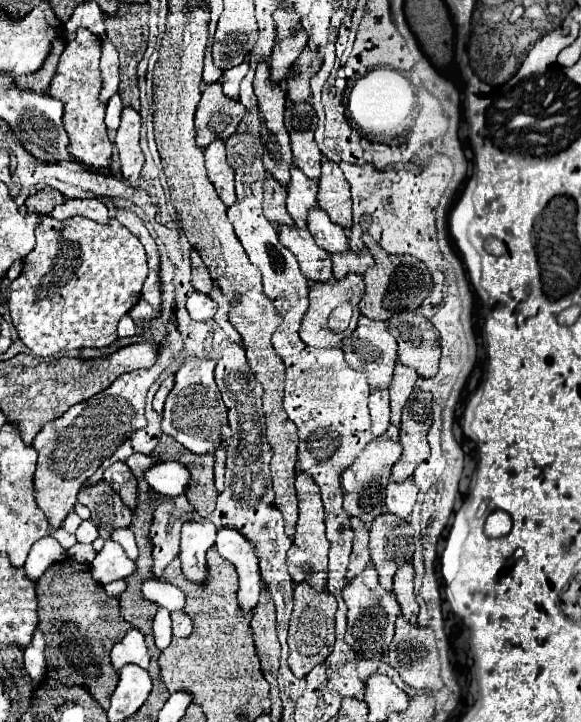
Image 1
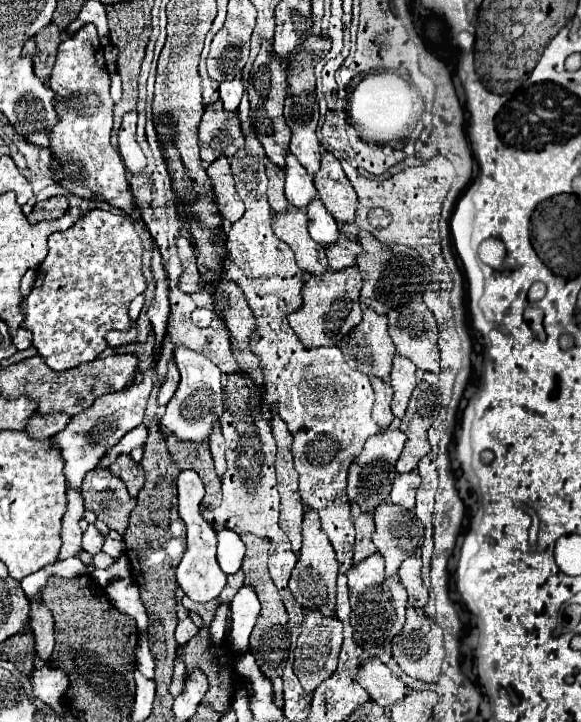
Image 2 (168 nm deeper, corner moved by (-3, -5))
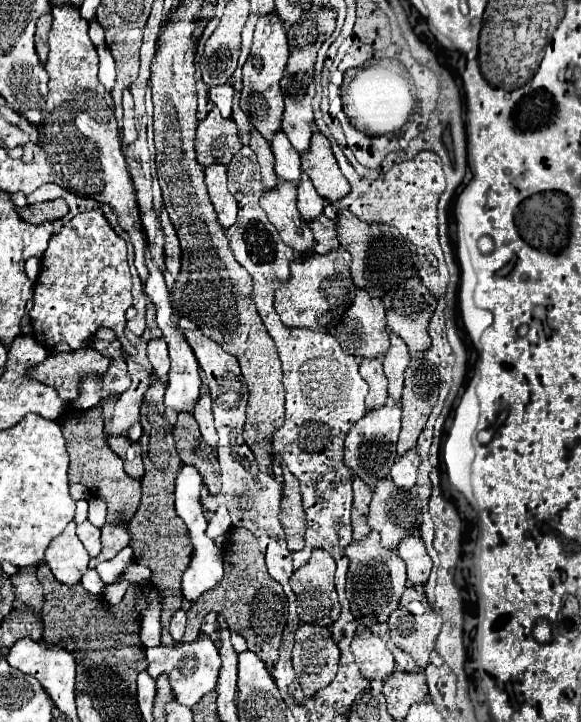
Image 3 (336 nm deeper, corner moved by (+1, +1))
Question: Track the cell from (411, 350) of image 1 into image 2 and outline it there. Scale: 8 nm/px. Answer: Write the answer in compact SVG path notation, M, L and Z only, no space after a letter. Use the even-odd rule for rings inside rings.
M413 299L411 303L405 303L403 307L391 309L387 313L389 317L389 335L397 347L397 353L403 357L409 357L419 369L439 373L439 347L437 347L437 325L433 313L427 309L423 299Z

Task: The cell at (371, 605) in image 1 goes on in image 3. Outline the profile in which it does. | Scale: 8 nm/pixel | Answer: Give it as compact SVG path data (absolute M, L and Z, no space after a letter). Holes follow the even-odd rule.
M371 531L363 541L351 543L345 549L349 557L349 571L347 571L347 599L351 603L351 613L355 619L361 619L367 629L373 629L379 623L387 623L389 615L399 609L399 599L405 591L407 575L403 559L389 549L383 549L379 543L379 535Z

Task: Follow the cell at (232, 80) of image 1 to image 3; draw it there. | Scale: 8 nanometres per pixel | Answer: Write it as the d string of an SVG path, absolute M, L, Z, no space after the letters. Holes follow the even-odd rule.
M229 83L217 85L217 87L211 87L211 89L209 89L209 99L213 101L215 107L219 107L219 111L221 111L223 117L231 117L233 93L235 93L235 89L233 89Z

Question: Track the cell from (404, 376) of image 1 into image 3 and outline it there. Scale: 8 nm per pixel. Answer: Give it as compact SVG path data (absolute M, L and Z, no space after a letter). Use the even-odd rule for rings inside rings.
M389 333L389 341L391 341L391 347L383 357L383 367L389 379L389 397L395 403L399 403L401 391L403 391L403 373L409 365L409 351L407 351L407 345L393 333Z

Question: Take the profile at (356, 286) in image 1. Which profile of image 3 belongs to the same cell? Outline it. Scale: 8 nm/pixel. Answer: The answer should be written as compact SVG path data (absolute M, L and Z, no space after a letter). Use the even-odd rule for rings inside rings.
M339 247L327 255L305 255L291 265L291 279L275 295L275 309L287 327L305 327L313 331L333 331L351 307L357 287L351 279L351 255Z

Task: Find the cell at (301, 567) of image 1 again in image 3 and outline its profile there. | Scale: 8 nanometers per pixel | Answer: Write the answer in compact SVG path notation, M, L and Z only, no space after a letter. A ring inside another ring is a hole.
M313 549L309 561L291 575L289 585L291 585L293 593L297 595L297 605L299 605L297 613L299 613L303 623L331 627L335 623L335 619L339 617L341 605L337 601L333 575L335 575L335 559L327 551L323 551L323 549Z

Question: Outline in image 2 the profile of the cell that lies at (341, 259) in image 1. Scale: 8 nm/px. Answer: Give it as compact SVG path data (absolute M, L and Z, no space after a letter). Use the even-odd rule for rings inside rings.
M341 235L331 247L325 247L325 253L329 259L329 267L333 271L339 271L343 267L351 267L357 263L357 255L361 253L361 247L357 241L351 241L345 235Z

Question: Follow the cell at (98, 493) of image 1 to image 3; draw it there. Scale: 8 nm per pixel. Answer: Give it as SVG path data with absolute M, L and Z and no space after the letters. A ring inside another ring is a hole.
M93 407L87 411L75 409L75 413L67 413L63 421L59 421L65 447L69 453L69 483L81 483L89 489L93 497L101 497L107 501L107 523L119 523L121 519L131 519L139 501L141 501L141 483L131 479L123 471L123 461L109 449L103 435L103 415L101 407Z

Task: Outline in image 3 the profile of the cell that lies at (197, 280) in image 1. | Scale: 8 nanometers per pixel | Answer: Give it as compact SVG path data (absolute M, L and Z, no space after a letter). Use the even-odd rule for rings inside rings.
M165 209L161 211L161 227L165 233L165 267L177 279L181 273L181 247L179 247L179 239L173 229L173 223L169 221L169 215Z

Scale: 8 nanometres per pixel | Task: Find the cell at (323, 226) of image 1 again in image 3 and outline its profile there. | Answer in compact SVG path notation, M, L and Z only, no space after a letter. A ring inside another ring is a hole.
M303 175L301 183L297 187L297 207L299 207L299 211L307 223L317 219L325 207L325 199L317 195L317 191L315 191L315 187L307 175Z

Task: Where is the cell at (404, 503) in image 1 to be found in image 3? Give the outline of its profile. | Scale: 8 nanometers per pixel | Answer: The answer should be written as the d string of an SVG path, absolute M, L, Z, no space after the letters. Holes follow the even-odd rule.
M415 449L407 451L403 457L397 457L395 465L391 467L391 479L393 479L393 483L399 489L409 491L415 485L417 467L419 467L419 455L417 455Z

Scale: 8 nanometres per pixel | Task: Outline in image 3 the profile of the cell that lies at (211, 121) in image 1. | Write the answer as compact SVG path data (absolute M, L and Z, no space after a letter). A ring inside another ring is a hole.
M213 107L197 127L197 159L203 167L213 163L227 165L231 157L243 147L233 119L223 119Z

